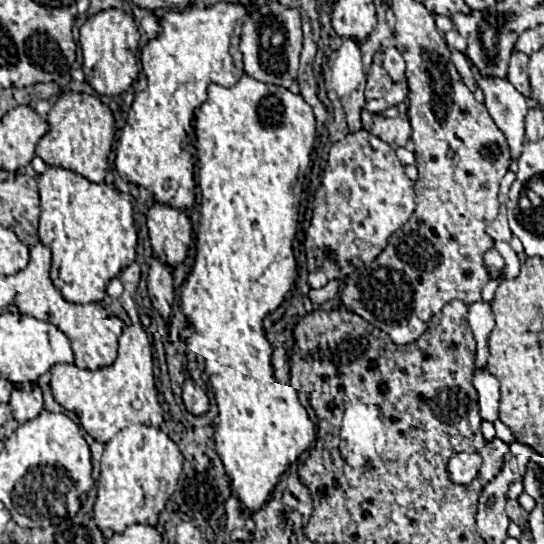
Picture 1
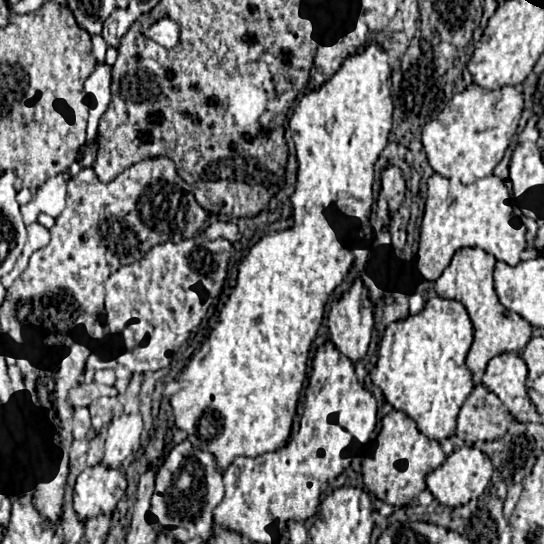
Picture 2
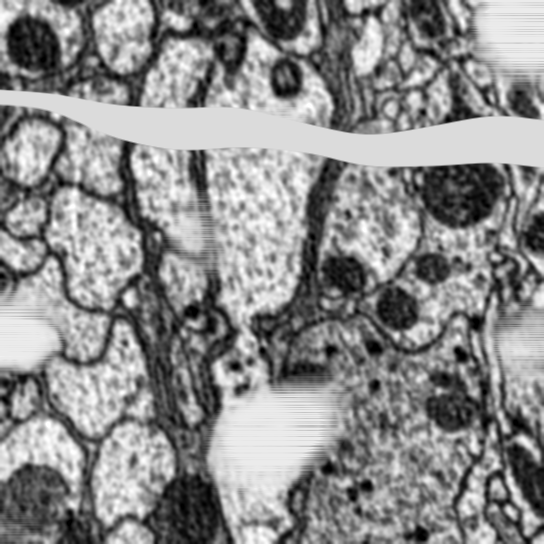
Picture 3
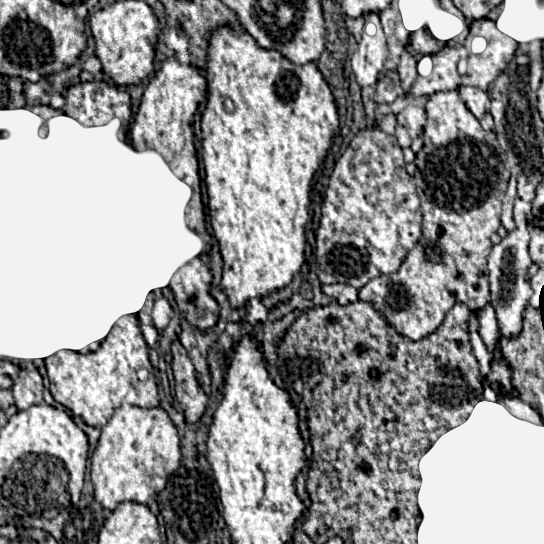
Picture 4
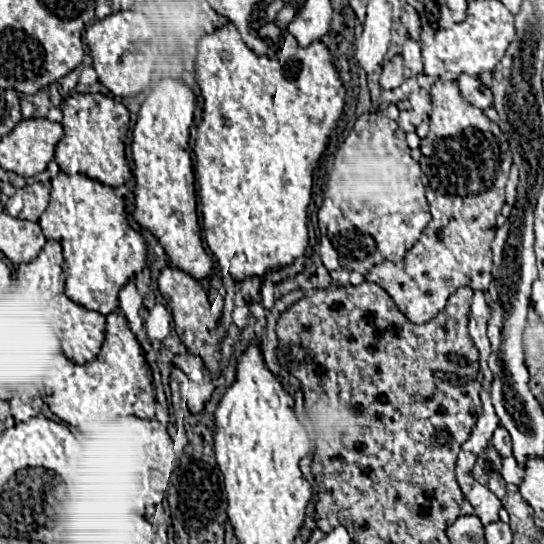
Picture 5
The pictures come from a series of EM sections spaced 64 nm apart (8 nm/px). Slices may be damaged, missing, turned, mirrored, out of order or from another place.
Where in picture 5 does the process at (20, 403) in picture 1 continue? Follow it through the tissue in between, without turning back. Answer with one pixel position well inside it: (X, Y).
(26, 405)

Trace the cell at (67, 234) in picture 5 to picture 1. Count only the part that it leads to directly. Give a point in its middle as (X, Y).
(89, 227)

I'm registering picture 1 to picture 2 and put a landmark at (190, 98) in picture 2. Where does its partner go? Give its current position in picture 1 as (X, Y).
(396, 407)

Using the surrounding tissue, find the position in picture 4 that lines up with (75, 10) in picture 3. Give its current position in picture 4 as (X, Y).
(75, 13)

